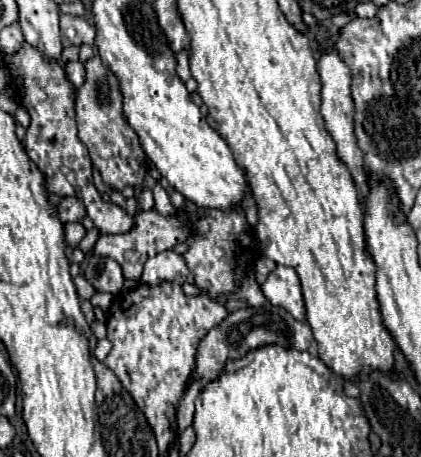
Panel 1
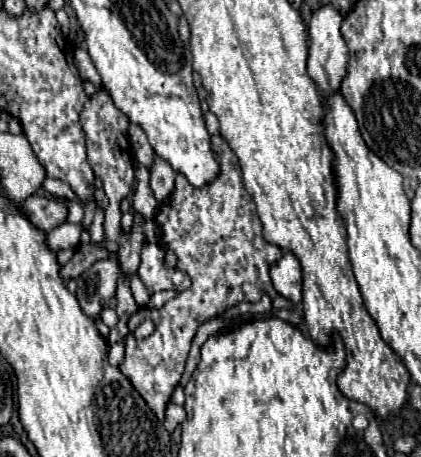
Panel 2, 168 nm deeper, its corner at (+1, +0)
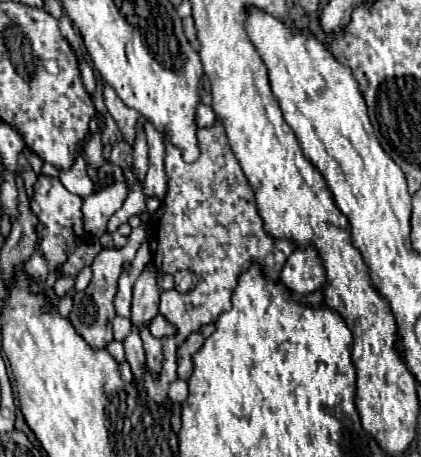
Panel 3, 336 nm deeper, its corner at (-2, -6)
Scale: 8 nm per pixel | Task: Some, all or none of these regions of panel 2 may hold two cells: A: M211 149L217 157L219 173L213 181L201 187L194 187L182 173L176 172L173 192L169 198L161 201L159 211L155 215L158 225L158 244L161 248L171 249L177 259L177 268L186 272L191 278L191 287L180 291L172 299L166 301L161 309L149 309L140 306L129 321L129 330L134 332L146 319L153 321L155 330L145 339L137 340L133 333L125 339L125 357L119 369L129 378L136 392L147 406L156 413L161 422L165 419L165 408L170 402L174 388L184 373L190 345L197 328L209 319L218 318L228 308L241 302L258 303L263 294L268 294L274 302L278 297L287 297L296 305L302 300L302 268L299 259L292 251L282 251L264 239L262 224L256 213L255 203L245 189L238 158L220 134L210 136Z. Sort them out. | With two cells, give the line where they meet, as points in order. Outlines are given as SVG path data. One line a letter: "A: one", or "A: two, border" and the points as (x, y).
A: two, border (283, 251), (269, 268), (272, 287), (278, 296)

